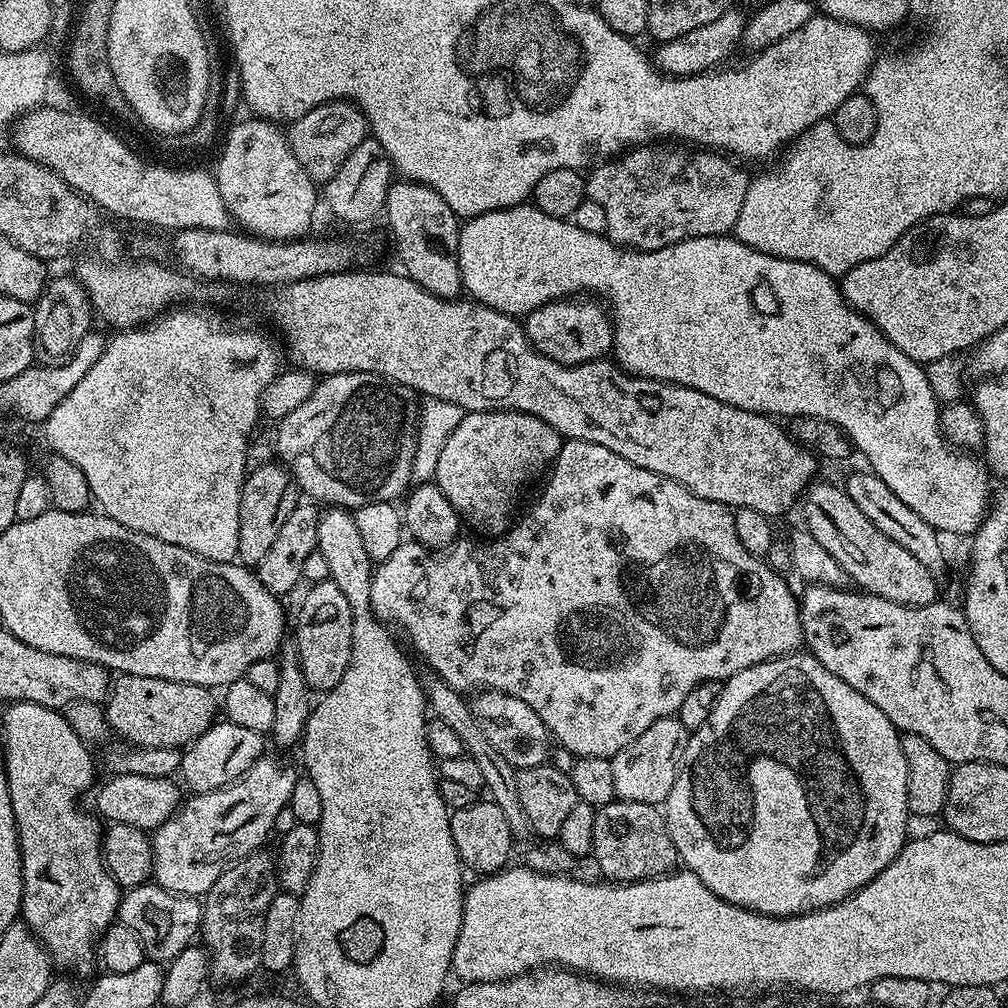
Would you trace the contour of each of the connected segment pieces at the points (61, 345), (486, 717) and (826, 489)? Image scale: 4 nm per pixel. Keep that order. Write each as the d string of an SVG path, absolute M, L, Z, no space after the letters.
M60 276L49 279L40 294L40 299L34 304L34 343L36 364L58 366L66 361L78 350L82 338L87 332L93 331L94 309L88 300L88 292L79 279Z
M491 690L481 691L477 696L480 697L476 701L473 699L470 704L474 718L478 722L478 726L482 726L482 734L486 734L490 746L494 746L494 750L498 750L498 754L502 754L502 758L506 758L506 762L510 762L517 770L549 763L548 751L554 748L554 737L542 722L542 718L538 718L538 714L534 714L534 710L530 710L530 706L526 706L526 702L522 702L522 698L514 698L505 692Z
M839 483L808 485L802 496L804 504L803 527L830 553L830 558L842 566L845 577L857 589L872 596L881 596L902 606L926 606L938 599L938 580L931 576L914 555L904 550L898 542L886 537L844 492Z

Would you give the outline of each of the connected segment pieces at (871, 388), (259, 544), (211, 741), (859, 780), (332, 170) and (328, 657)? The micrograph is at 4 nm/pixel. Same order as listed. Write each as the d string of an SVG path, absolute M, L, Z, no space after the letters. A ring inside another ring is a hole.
M531 202L515 204L513 208L494 210L481 216L465 219L460 229L458 262L460 263L460 277L464 283L463 291L478 303L490 306L507 316L523 318L533 308L542 306L547 300L562 300L575 297L577 294L591 294L606 302L612 317L611 355L614 357L615 363L634 376L645 376L651 380L664 380L667 384L681 384L687 388L702 390L702 394L710 394L710 398L718 398L718 402L738 406L738 410L761 412L763 416L773 418L817 416L818 418L826 418L826 422L834 422L851 440L853 449L859 455L861 452L868 459L867 467L870 471L878 478L882 478L882 482L886 482L886 486L890 486L890 490L894 490L894 494L898 494L898 498L902 498L902 502L906 502L906 506L910 506L910 510L914 510L914 514L918 514L924 521L930 522L930 526L936 528L940 534L953 532L956 536L971 537L980 529L981 522L988 515L990 507L989 469L979 459L976 461L972 457L975 455L965 454L961 449L952 447L941 434L941 405L932 392L927 371L917 361L902 354L902 350L898 350L898 346L894 346L894 342L887 340L872 321L867 320L861 312L854 311L844 301L839 283L830 273L824 272L818 266L762 254L758 250L746 246L732 234L699 236L658 250L637 252L613 244L607 235L599 236L598 234L589 234L587 230L578 230L578 226L574 226L571 219L559 220L550 214L542 214L542 210L538 210Z
M273 462L273 464L264 464L256 470L255 468L251 469L247 473L243 482L242 498L239 502L238 526L238 556L245 565L255 566L259 564L262 558L266 558L266 550L270 550L270 546L273 544L278 530L282 528L282 524L289 516L290 510L296 506L297 502L298 489L290 471L285 465Z
M226 718L214 722L197 740L183 749L178 773L183 787L189 793L195 794L230 786L265 755L264 740L261 733L246 730L246 726L238 726Z
M797 650L787 656L778 656L761 664L738 670L738 674L723 681L718 702L710 710L710 718L702 722L689 735L684 759L680 761L680 773L670 790L668 799L662 805L664 821L668 824L668 833L676 847L679 863L689 872L693 872L718 898L730 902L739 908L749 908L751 912L761 912L763 916L801 916L804 912L816 912L820 908L829 908L848 896L853 896L862 886L866 886L898 854L909 839L908 820L908 763L906 754L902 754L901 733L870 702L862 698L854 686L846 686L838 674L830 674L818 658L804 650Z
M331 100L328 104L302 114L302 118L291 121L287 125L286 135L294 158L302 162L306 174L310 174L316 185L323 186L330 178L334 178L334 174L338 174L338 166L342 166L346 158L350 158L354 146L369 139L370 129L364 113L355 103L347 100Z
M331 578L313 583L308 589L296 616L294 640L308 687L323 694L338 686L342 674L346 674L352 653L352 611L350 602L346 602L346 594L338 590Z

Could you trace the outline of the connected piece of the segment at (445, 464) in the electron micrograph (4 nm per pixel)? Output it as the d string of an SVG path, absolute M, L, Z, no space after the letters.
M503 410L498 412L470 412L462 416L458 426L454 428L453 433L450 434L449 438L446 440L446 444L442 447L442 454L438 457L434 482L442 490L442 494L446 494L446 498L450 498L450 502L456 507L457 512L460 513L461 517L463 517L467 523L469 520L474 527L481 528L482 531L488 532L484 534L506 532L514 520L514 515L512 516L512 507L515 506L516 499L520 496L520 487L522 487L523 484L530 483L535 476L541 475L540 477L543 477L545 473L551 469L552 461L556 459L556 455L560 452L561 443L562 438L559 434L546 422L542 422L542 418L534 418L525 412L505 412Z

